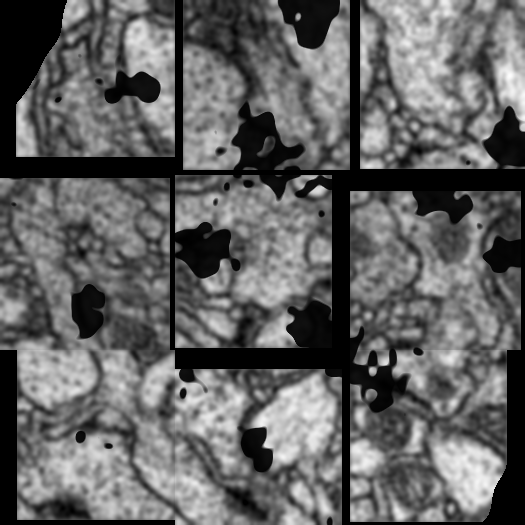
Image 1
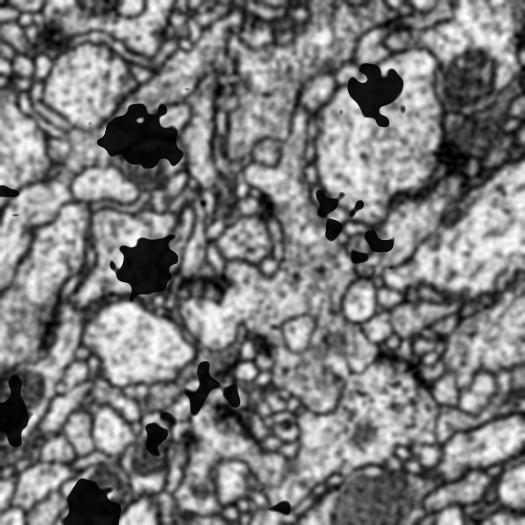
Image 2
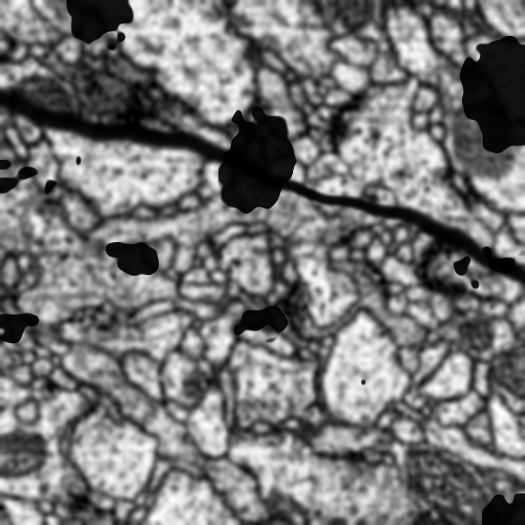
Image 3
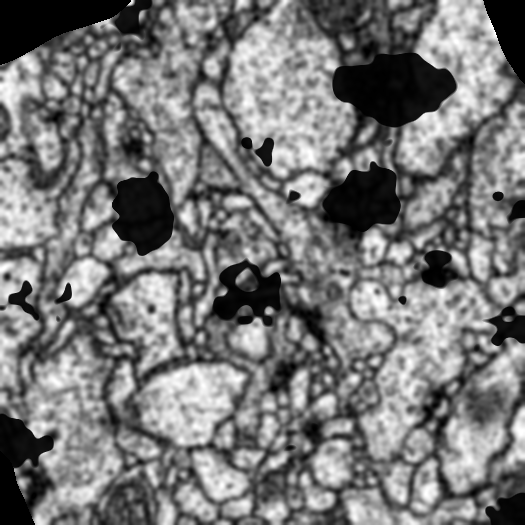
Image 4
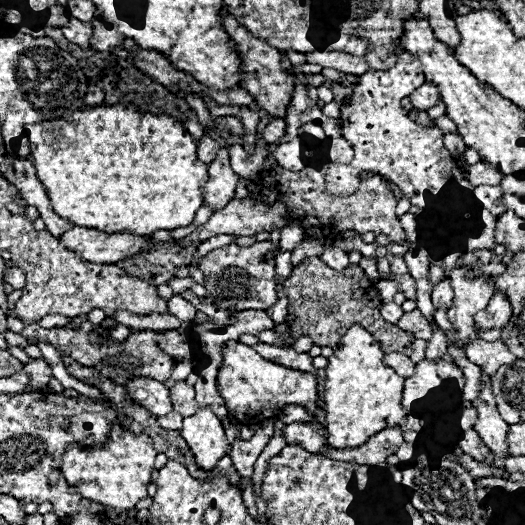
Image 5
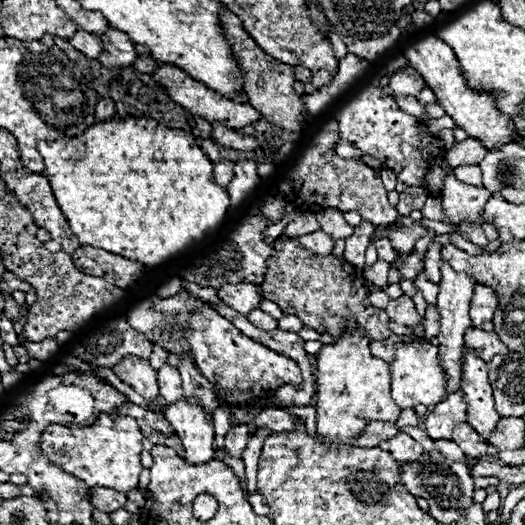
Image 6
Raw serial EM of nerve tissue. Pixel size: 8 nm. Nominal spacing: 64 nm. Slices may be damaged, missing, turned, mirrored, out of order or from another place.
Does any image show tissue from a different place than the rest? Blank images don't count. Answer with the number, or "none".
none

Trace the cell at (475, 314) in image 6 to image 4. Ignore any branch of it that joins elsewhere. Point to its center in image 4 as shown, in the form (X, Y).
(315, 499)

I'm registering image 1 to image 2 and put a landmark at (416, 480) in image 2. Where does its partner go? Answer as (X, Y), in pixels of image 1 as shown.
(512, 200)

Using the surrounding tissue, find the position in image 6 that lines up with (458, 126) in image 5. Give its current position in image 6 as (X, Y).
(443, 107)

